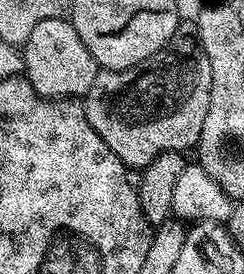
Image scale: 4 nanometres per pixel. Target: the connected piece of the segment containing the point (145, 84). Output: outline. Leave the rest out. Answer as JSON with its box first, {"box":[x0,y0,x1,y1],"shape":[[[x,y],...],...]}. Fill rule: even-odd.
{"box":[85,35,211,170],"shape":[[[176,35],[173,46],[162,48],[157,54],[145,58],[145,62],[137,62],[137,66],[99,71],[93,86],[89,86],[85,97],[89,126],[105,138],[105,146],[109,146],[128,169],[141,170],[162,152],[186,153],[187,148],[194,149],[201,138],[201,126],[205,126],[211,97],[209,58],[194,35],[183,35]]]}

